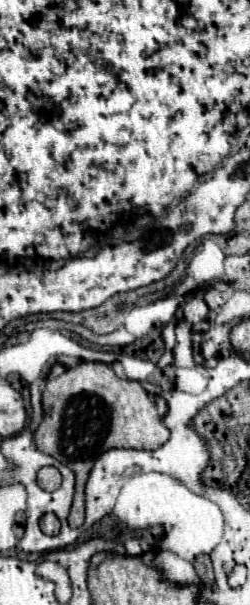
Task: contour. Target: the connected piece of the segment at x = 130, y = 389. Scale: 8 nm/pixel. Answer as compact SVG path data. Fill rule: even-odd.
M79 363L73 369L67 369L63 375L49 379L43 391L43 409L45 417L37 429L37 449L53 455L57 461L65 463L67 467L73 469L77 475L77 485L75 485L75 499L73 507L69 513L69 523L71 527L81 527L85 521L85 483L89 477L89 471L93 469L95 459L113 447L123 447L123 449L159 449L169 441L169 429L163 423L163 417L157 407L158 395L153 395L141 387L141 383L131 381L131 379L119 379L115 371L107 363Z

